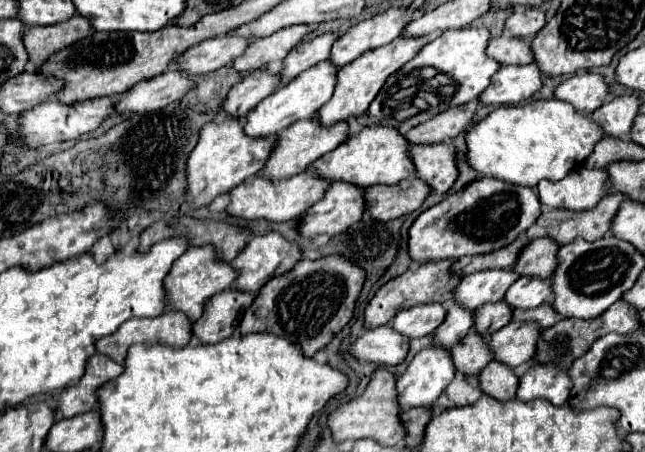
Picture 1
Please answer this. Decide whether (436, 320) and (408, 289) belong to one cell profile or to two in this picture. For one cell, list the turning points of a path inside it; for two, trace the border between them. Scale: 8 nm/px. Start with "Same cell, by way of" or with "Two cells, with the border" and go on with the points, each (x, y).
Two cells, with the border (390, 323), (400, 311), (410, 309), (414, 305), (435, 302), (446, 305)

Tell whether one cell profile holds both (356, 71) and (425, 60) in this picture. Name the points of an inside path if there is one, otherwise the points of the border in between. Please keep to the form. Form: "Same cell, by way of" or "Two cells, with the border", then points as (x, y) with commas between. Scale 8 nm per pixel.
Two cells, with the border (368, 110), (370, 103), (376, 98), (386, 79), (408, 63), (408, 61), (414, 59), (431, 41), (432, 37)

